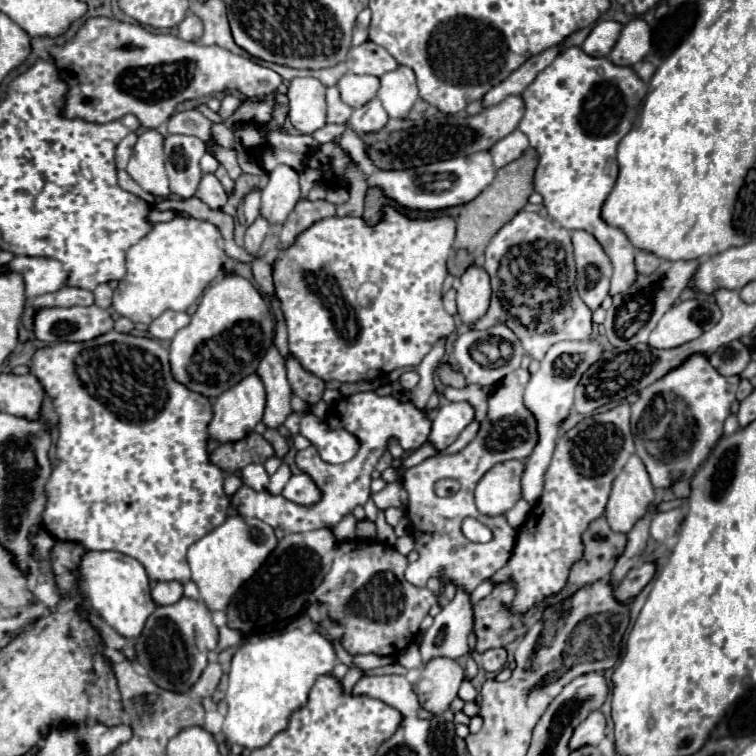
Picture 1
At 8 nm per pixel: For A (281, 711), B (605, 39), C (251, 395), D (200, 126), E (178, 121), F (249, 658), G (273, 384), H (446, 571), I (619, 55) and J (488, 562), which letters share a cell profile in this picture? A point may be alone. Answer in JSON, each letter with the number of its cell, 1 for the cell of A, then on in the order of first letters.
{"A":1,"B":2,"C":3,"D":4,"E":4,"F":1,"G":5,"H":6,"I":7,"J":6}

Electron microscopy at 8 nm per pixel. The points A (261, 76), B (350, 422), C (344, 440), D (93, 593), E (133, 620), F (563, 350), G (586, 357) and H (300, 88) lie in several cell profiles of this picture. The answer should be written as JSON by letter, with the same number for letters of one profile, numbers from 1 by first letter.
{"A":1,"B":2,"C":3,"D":4,"E":4,"F":5,"G":5,"H":6}

